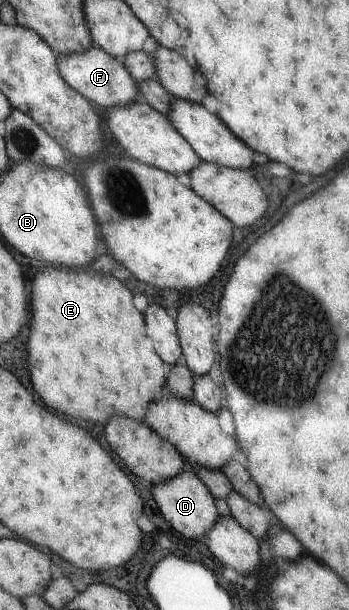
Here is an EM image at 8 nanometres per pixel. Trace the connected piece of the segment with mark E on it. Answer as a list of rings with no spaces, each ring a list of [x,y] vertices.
[[[52,266],[36,276],[32,304],[34,318],[32,336],[28,340],[30,372],[33,389],[50,408],[90,422],[104,422],[112,414],[143,422],[151,404],[169,397],[164,384],[169,368],[156,356],[150,338],[146,338],[142,314],[134,308],[132,294],[122,282],[92,267],[66,270]]]

